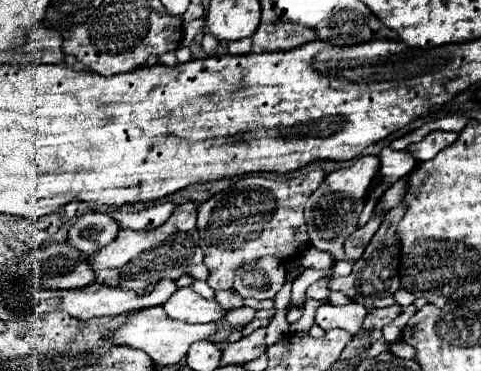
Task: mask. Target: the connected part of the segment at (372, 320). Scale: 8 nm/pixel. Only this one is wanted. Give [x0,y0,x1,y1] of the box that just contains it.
[361,306,399,330]

